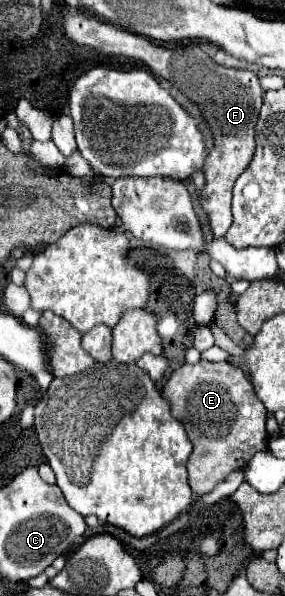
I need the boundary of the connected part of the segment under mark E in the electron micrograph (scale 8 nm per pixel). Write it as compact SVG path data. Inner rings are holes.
M184 363L162 387L162 397L170 403L170 413L184 425L194 445L186 467L188 483L196 495L212 491L226 475L244 469L254 453L268 447L266 407L256 397L250 379L232 363Z

